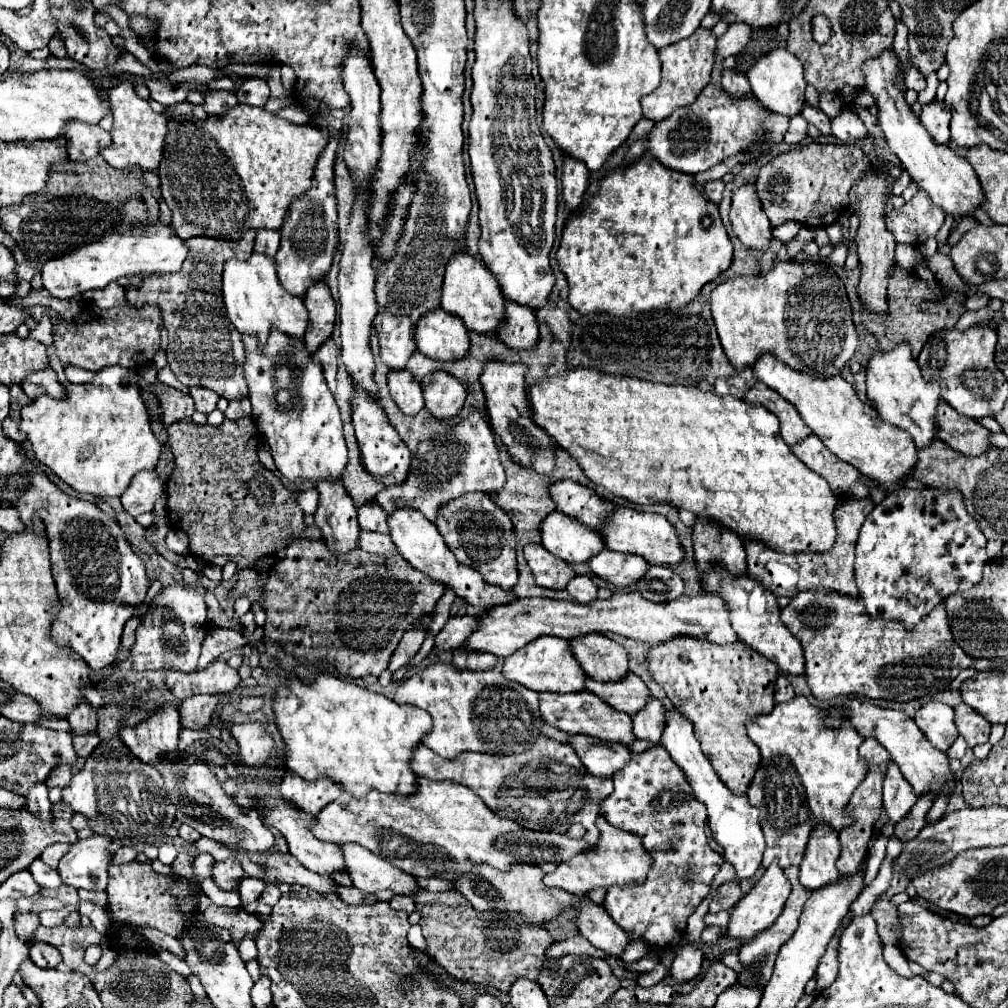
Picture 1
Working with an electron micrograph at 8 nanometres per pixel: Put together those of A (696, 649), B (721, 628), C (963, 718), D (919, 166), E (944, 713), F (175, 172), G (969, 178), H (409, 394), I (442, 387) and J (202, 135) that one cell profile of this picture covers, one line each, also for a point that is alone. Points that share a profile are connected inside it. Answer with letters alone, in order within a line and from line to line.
A
B
C
D G
E
F J
H
I

